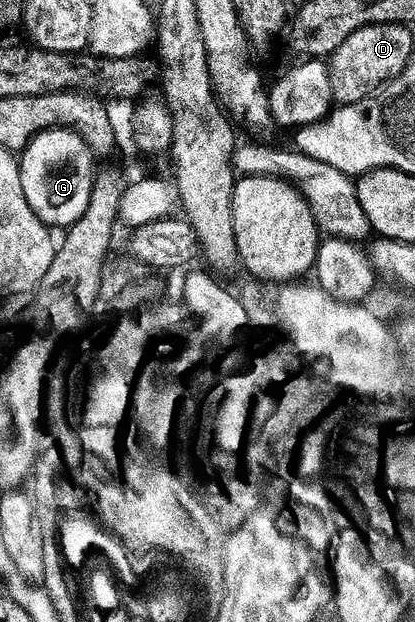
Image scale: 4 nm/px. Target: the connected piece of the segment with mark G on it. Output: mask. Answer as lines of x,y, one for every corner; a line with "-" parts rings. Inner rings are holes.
47,129
31,138
21,154
19,167
24,198
38,220
60,231
70,229
81,220
85,211
89,211
93,195
97,172
95,161
96,154
92,153
83,136
71,129

